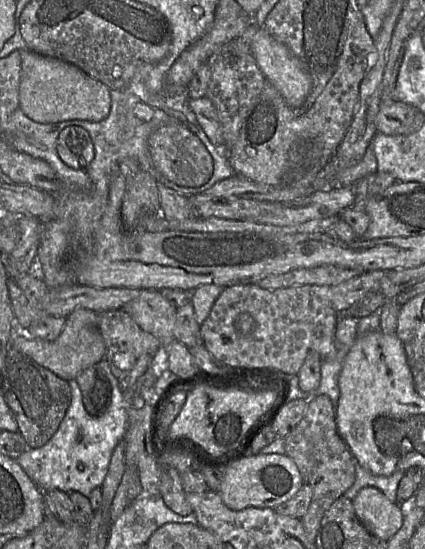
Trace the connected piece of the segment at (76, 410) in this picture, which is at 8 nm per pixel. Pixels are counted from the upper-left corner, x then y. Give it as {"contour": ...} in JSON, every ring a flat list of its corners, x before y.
{"contour":[[76,379,69,380,71,400,65,417,52,438,40,448,27,448,16,461,29,478,42,490,58,489,64,492,76,491,89,497,91,491,101,487,110,464,112,453,119,442,123,440,128,424,128,405,121,388,120,402,113,402,108,411,100,417,91,416,85,409,82,394]]}

